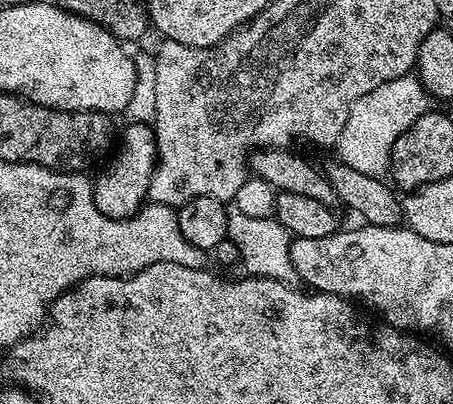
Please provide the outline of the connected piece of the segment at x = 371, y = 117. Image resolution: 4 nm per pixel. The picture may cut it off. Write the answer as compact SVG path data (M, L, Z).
M408 74L401 78L393 78L393 82L385 82L377 86L377 90L369 90L349 109L349 118L345 118L345 130L341 130L341 138L337 145L337 158L351 166L360 174L382 177L390 169L393 146L417 118L429 111L429 97L419 81L418 75Z

